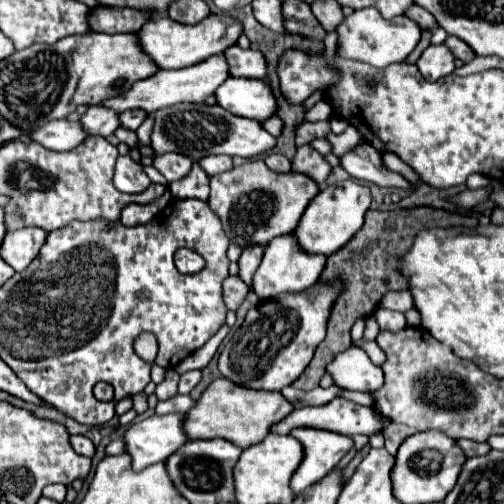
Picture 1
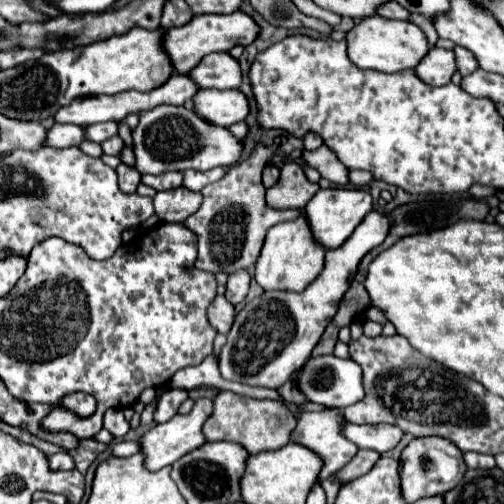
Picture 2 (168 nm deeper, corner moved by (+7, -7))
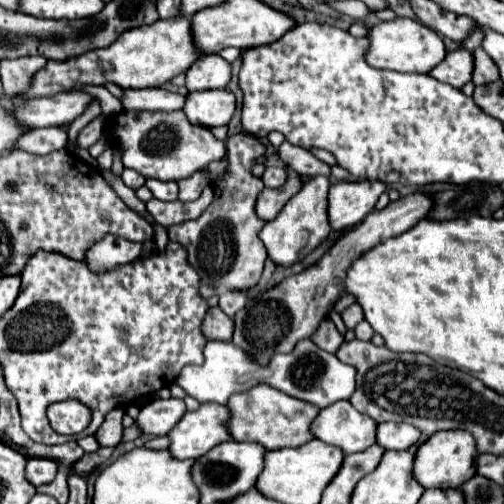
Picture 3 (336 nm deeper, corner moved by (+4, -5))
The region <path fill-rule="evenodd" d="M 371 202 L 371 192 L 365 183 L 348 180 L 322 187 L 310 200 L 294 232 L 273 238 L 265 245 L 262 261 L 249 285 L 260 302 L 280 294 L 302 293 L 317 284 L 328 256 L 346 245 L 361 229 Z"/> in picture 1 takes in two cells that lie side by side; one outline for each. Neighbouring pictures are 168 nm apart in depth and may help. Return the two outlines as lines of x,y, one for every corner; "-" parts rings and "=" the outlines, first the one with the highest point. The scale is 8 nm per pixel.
348,180
326,185
310,200
292,235
304,253
328,258
361,229
371,202
371,192
365,183
=
280,235
265,245
262,261
256,269
252,284
252,291
260,297
260,302
272,300
285,293
302,293
318,283
321,270
325,267
327,257
304,253
296,242
294,235

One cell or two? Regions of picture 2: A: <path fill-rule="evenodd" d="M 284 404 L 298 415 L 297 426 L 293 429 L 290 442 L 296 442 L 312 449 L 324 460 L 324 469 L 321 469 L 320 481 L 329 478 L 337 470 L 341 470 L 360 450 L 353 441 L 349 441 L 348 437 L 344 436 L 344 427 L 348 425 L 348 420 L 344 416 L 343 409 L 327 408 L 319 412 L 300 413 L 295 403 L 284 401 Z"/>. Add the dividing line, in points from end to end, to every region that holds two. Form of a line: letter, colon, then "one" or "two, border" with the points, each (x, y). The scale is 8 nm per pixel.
A: one

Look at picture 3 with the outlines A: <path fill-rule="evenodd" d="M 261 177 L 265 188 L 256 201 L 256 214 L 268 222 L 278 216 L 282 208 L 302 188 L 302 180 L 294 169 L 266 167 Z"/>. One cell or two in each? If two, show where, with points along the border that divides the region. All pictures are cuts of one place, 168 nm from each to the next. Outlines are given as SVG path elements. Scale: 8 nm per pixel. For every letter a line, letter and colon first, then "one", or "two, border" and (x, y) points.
A: two, border (287, 169), (286, 180), (282, 185), (278, 188), (265, 187)

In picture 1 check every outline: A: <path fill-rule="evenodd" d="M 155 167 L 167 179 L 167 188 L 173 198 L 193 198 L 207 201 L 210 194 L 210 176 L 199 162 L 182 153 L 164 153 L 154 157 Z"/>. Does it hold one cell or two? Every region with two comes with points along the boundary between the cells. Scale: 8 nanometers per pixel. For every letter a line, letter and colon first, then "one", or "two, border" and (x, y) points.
A: two, border (193, 161), (186, 174), (169, 184)

